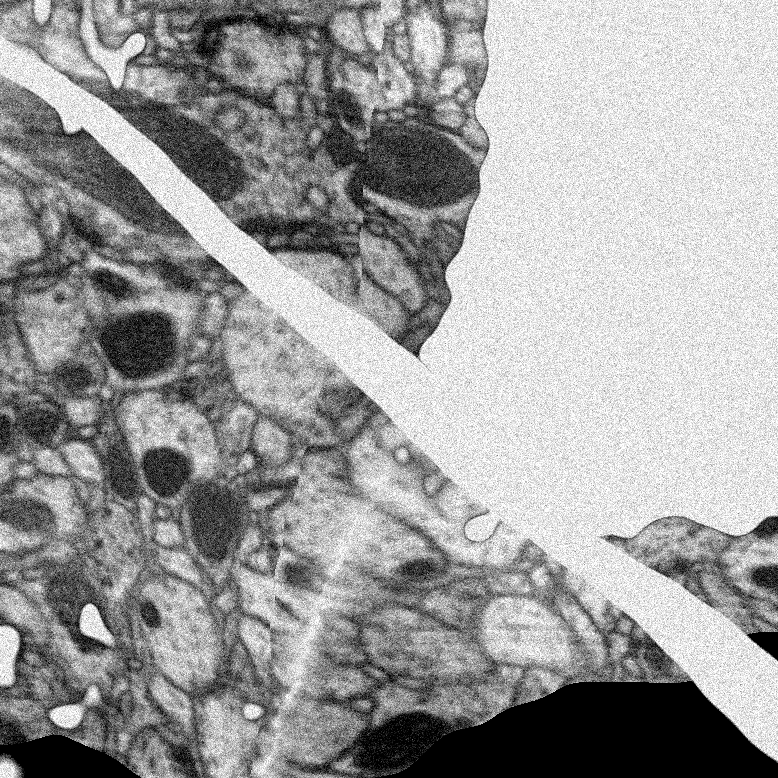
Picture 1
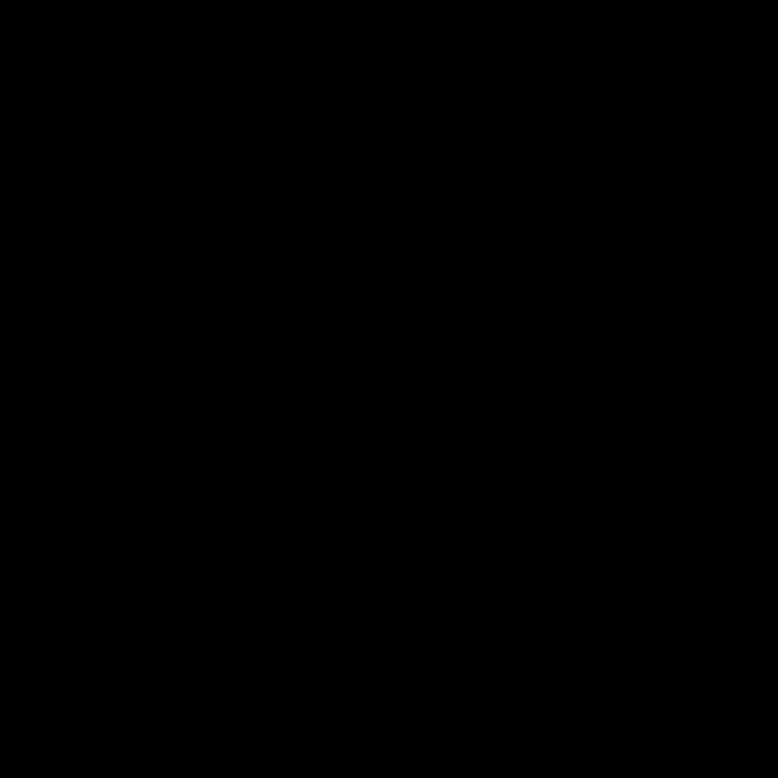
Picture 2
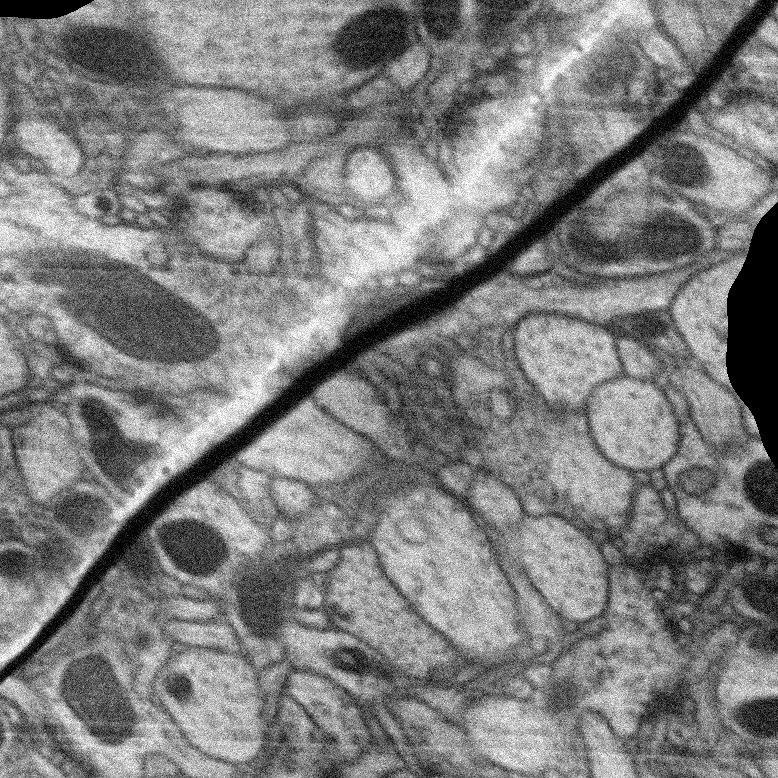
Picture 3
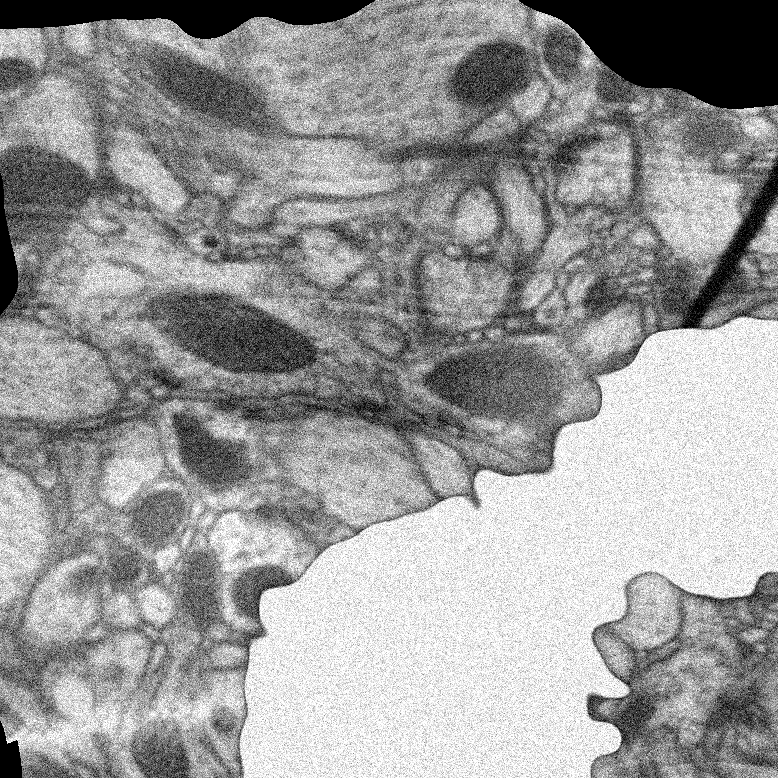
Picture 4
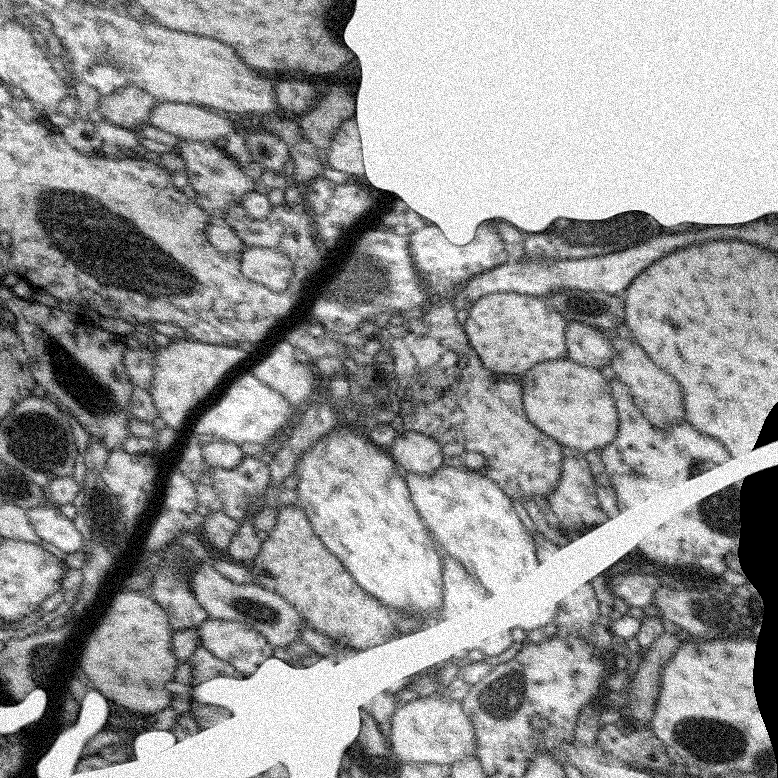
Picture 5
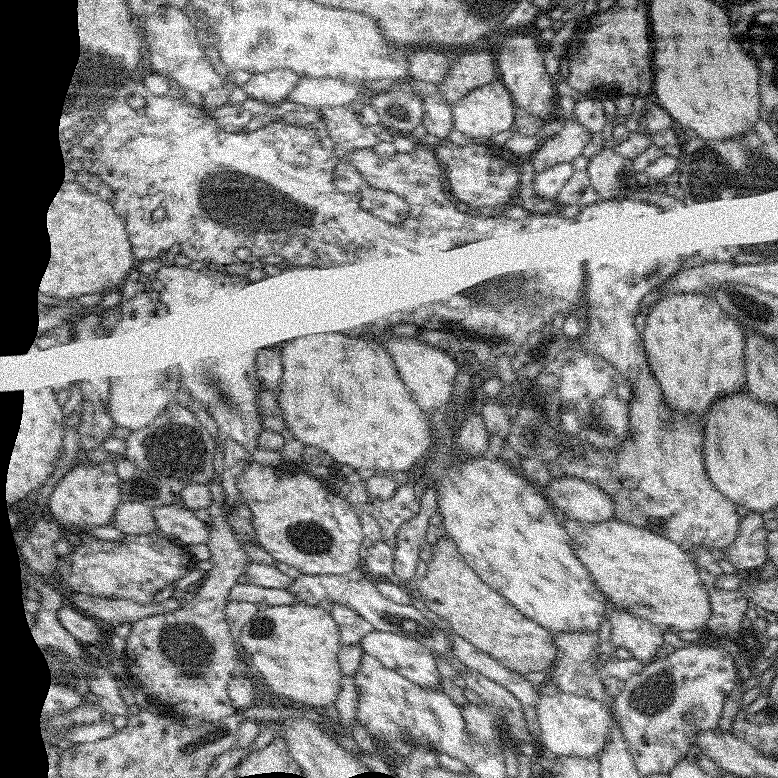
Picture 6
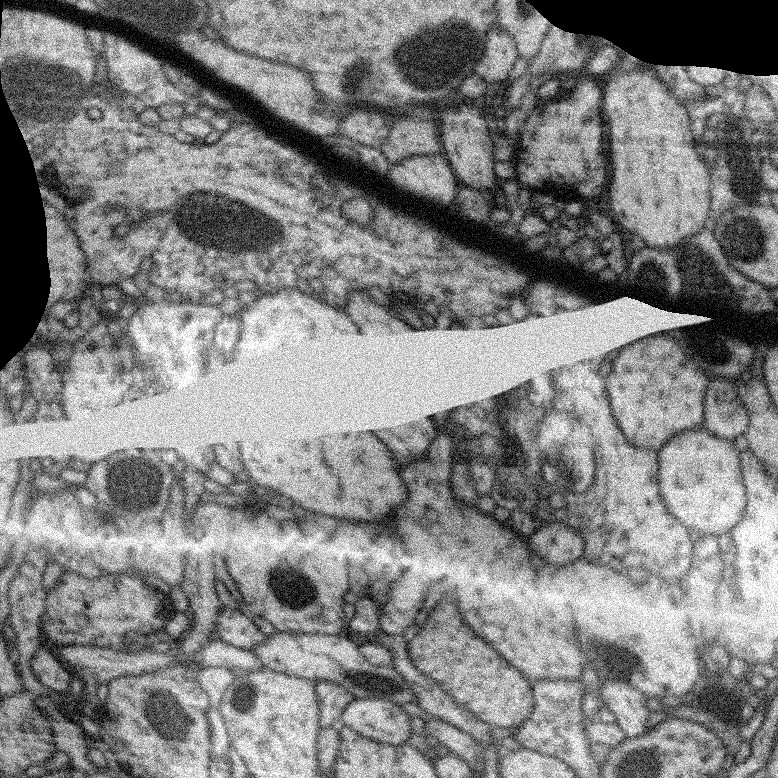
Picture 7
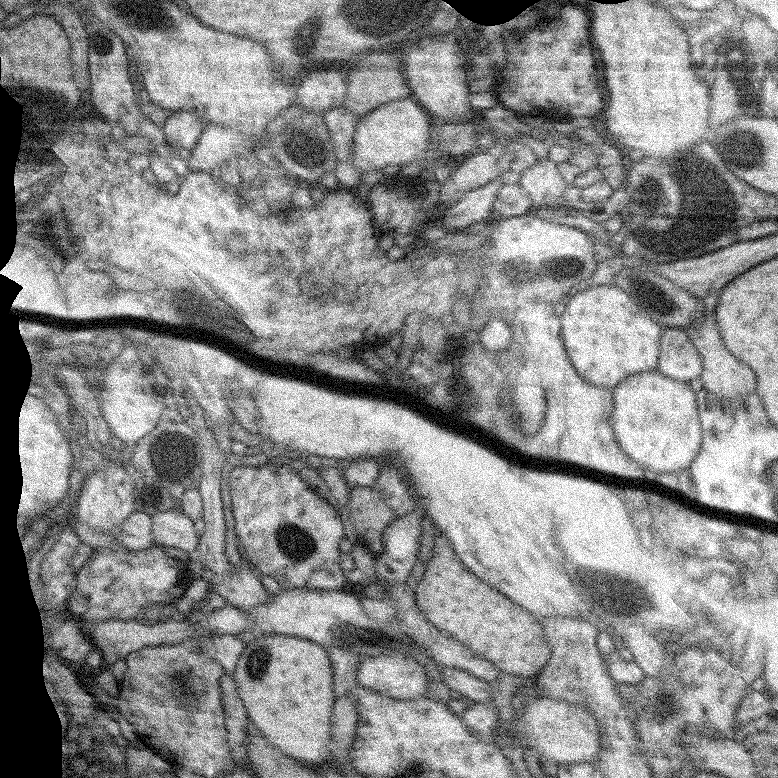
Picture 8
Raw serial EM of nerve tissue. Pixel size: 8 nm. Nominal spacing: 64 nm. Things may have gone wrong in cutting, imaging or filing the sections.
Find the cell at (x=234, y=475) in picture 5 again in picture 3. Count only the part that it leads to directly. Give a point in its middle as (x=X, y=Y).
(x=327, y=526)

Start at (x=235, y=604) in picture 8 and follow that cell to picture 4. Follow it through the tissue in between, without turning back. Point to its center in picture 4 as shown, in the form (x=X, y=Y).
(x=222, y=656)

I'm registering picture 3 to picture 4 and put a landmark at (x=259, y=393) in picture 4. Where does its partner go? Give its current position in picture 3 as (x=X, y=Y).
(x=165, y=387)

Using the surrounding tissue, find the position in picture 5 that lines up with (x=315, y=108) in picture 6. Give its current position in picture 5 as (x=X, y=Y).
(x=172, y=141)

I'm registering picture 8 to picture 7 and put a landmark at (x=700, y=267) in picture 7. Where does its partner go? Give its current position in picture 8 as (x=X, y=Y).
(x=701, y=177)

